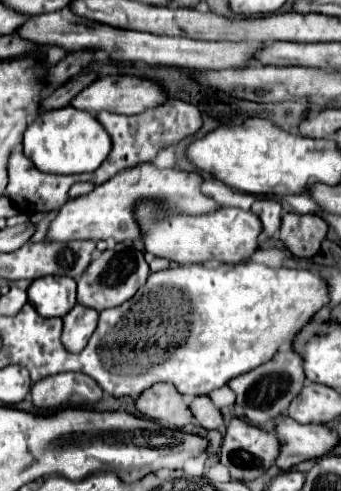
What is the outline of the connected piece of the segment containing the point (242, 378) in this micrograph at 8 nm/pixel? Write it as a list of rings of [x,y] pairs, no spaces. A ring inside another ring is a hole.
[[[287,349],[287,351],[279,351],[271,361],[259,365],[257,369],[231,379],[229,387],[235,391],[237,403],[243,407],[245,417],[255,425],[263,425],[287,411],[289,403],[301,393],[303,383],[305,383],[303,357],[299,355],[299,351]],[[275,399],[277,399],[277,403],[275,403]]]

